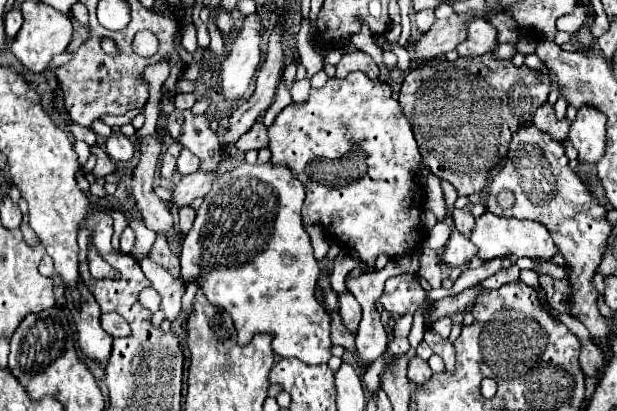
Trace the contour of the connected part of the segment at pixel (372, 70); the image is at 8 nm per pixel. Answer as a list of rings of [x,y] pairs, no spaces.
[[[360,50],[342,56],[342,60],[336,66],[336,78],[346,78],[354,70],[364,72],[372,80],[378,78],[378,66],[376,66],[376,62],[366,52],[360,52]]]

